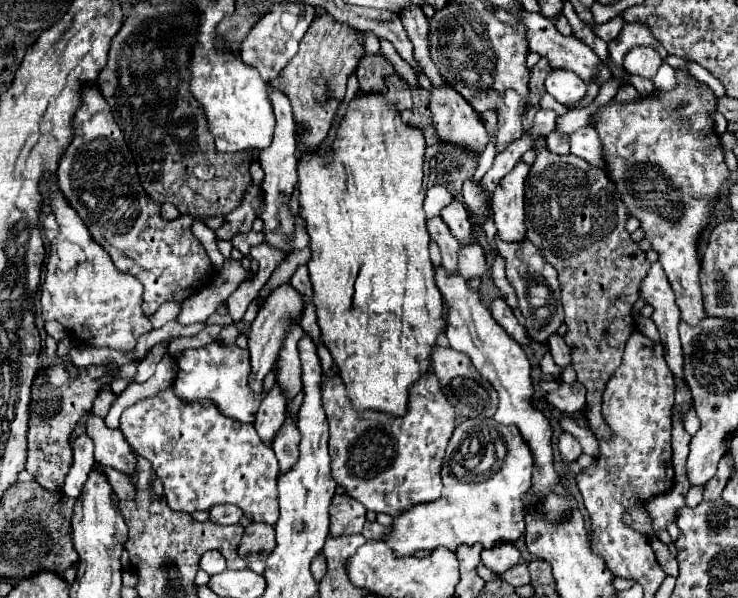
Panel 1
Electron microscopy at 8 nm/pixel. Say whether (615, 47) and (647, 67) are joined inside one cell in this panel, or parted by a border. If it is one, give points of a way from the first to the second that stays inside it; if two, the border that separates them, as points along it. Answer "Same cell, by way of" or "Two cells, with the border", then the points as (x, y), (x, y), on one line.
Two cells, with the border (622, 66), (626, 53), (629, 53), (630, 49), (637, 48), (637, 46), (648, 46), (654, 48), (660, 54), (660, 57), (663, 60)

